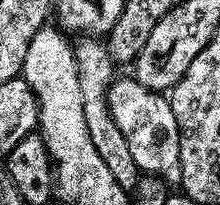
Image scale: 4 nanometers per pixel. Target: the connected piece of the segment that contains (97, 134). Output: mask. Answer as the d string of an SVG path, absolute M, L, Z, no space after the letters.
M82 38L73 45L78 77L80 78L80 95L84 97L84 122L88 122L88 134L92 134L92 146L104 158L104 166L108 166L112 178L122 188L133 189L134 184L140 179L140 173L136 162L132 162L132 154L128 150L128 142L124 142L124 134L116 126L116 118L108 110L106 95L110 85L116 79L116 62L108 54L105 43L98 38Z

